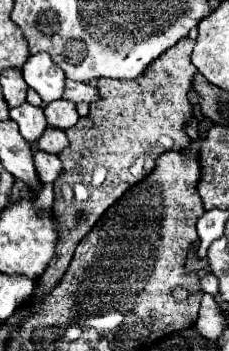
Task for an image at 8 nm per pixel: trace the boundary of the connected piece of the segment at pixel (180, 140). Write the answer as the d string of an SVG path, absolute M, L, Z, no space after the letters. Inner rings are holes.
M183 38L179 40L171 50L167 50L161 58L157 58L143 76L135 78L135 80L109 80L109 78L101 78L97 84L99 90L99 100L91 104L89 108L89 116L87 118L79 118L79 122L65 130L67 138L69 138L69 146L59 154L61 162L63 162L63 174L61 178L53 184L55 186L55 204L53 204L53 212L55 212L55 222L59 228L59 242L57 242L57 256L55 260L49 264L49 268L45 270L45 274L37 280L35 290L33 290L33 300L43 298L45 294L49 294L59 280L63 278L63 274L67 272L67 266L73 258L73 252L77 248L77 244L87 236L87 232L95 226L95 222L103 216L103 212L113 206L133 184L137 184L143 176L147 176L153 168L155 168L155 160L167 152L167 150L183 150L189 146L191 138L185 134L185 124L191 118L191 104L187 100L187 94L191 90L191 82L193 76L197 72L197 68L191 64L191 50L193 50L195 40L191 38ZM103 166L105 168L105 182L99 188L93 188L91 198L85 204L75 202L75 194L73 194L73 186L75 184L85 184L91 186L93 174L95 170Z

